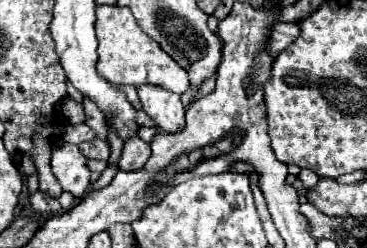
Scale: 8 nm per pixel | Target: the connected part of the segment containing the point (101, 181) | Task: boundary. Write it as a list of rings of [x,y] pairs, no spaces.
[[[107,167],[103,173],[101,173],[101,177],[91,185],[91,189],[95,191],[95,189],[103,189],[103,187],[107,187],[109,183],[111,183],[111,179],[115,177],[115,173],[117,173],[119,169],[117,167]]]

